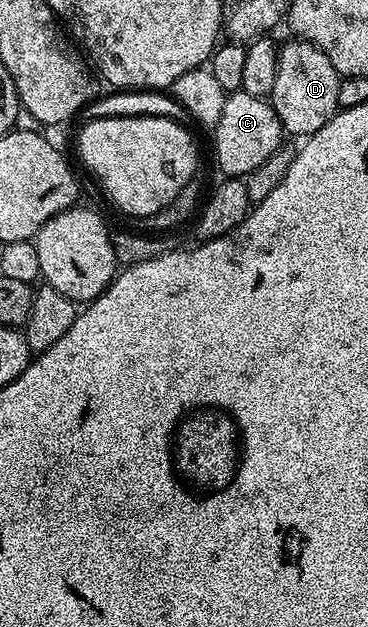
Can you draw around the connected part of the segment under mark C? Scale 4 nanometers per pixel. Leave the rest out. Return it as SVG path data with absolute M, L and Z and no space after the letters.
M241 91L231 93L225 99L214 135L212 148L216 151L216 164L228 178L247 176L254 166L262 166L262 162L266 162L282 143L280 119L271 103L263 96L251 96Z

